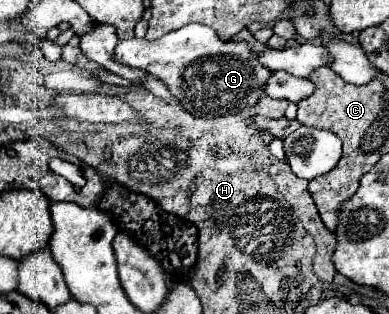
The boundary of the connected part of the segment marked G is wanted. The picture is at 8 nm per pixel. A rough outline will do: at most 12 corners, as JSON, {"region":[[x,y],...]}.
{"region":[[207,25],[127,39],[119,63],[201,119],[255,105],[273,75]]}

